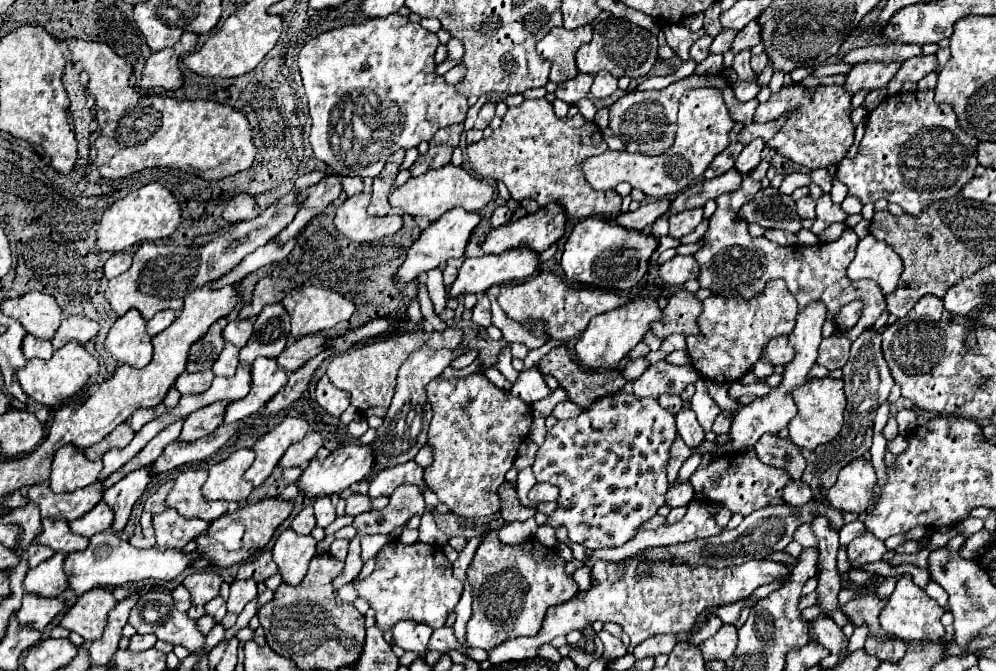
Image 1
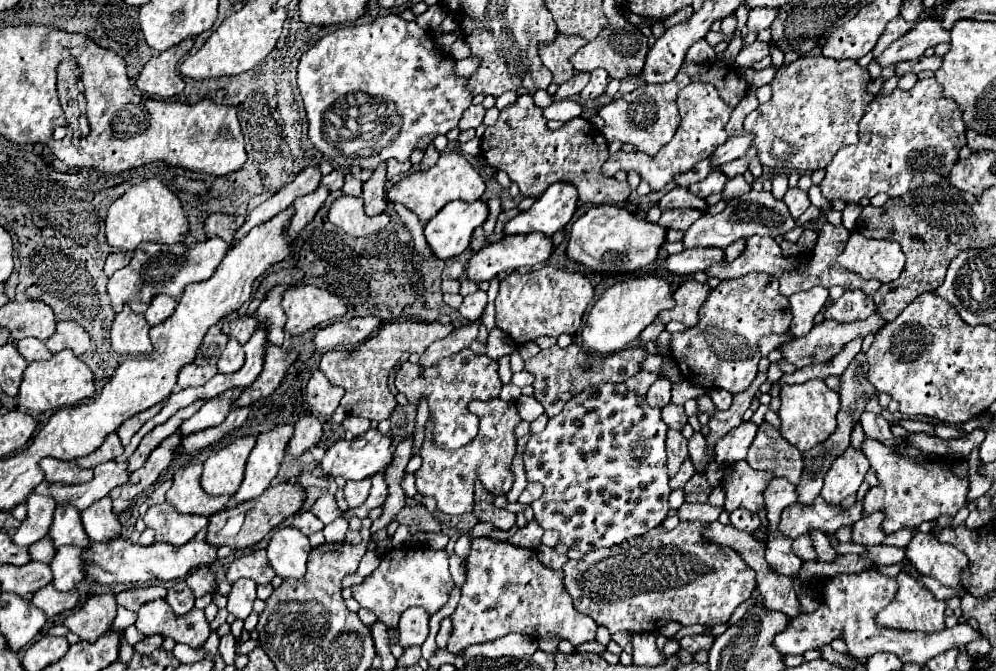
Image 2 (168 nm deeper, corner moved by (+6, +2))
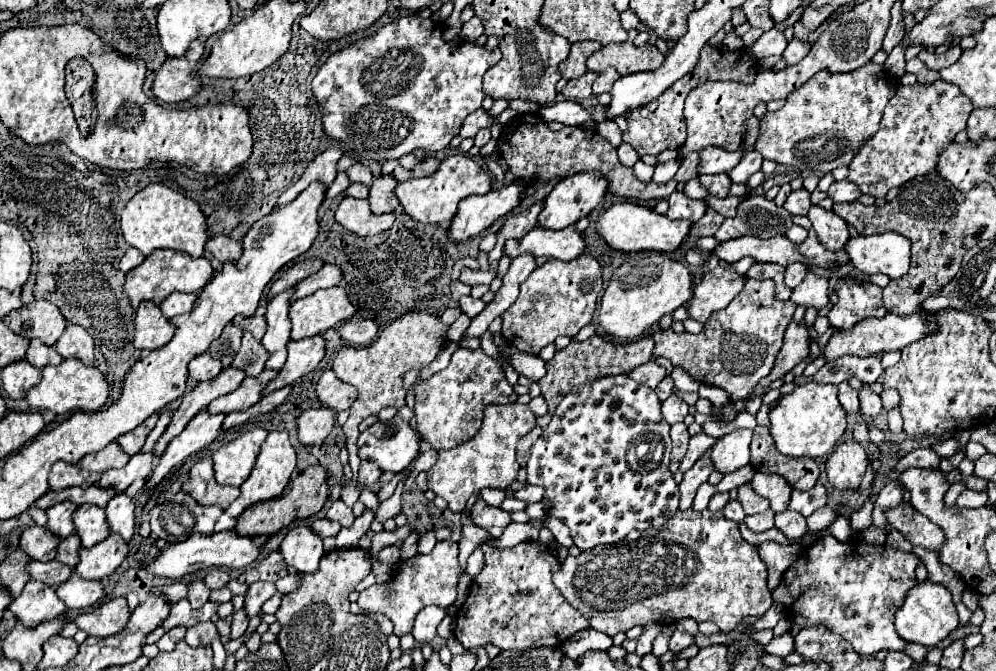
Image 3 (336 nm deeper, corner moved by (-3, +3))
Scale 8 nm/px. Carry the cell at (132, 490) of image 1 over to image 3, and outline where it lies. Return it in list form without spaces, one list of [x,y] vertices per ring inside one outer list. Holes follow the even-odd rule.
[[[201,410],[187,426],[185,430],[175,436],[169,446],[167,446],[167,452],[161,456],[161,462],[157,464],[157,468],[153,470],[153,476],[147,478],[145,482],[145,488],[155,488],[167,474],[169,470],[179,464],[181,460],[185,460],[187,456],[199,452],[203,446],[211,444],[221,428],[221,422],[223,422],[223,414],[207,414],[207,410]]]

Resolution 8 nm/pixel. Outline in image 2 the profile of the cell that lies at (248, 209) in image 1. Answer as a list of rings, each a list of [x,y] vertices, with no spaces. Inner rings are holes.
[[[214,213],[206,219],[204,223],[204,231],[206,237],[222,237],[226,243],[234,241],[236,231],[244,225],[244,217],[234,217],[234,215],[222,215],[222,213]]]

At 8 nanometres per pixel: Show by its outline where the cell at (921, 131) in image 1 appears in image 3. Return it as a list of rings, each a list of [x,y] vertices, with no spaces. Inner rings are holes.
[[[937,80],[935,84],[899,86],[895,96],[887,102],[887,108],[881,118],[881,128],[875,132],[875,136],[871,136],[861,144],[859,152],[851,160],[847,180],[855,182],[859,190],[867,196],[885,198],[891,188],[899,188],[901,184],[913,180],[915,176],[925,176],[929,172],[935,172],[941,152],[955,140],[957,132],[961,132],[967,126],[967,118],[971,110],[973,110],[971,100],[963,96],[955,84],[949,84],[945,80]]]

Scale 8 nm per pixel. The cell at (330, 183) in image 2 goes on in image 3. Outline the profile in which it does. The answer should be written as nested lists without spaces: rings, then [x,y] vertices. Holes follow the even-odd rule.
[[[361,162],[353,164],[349,170],[347,170],[347,176],[349,176],[349,182],[363,182],[363,184],[371,184],[371,170],[367,166],[363,166]]]

